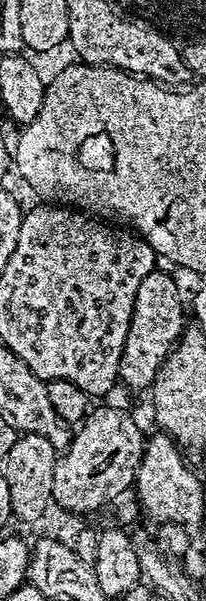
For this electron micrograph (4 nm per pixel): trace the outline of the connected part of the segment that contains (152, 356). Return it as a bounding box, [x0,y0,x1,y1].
[119,269,188,388]

